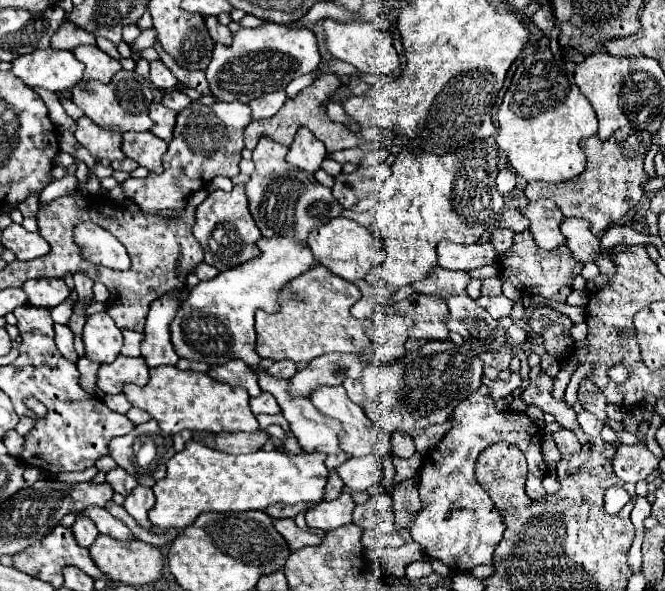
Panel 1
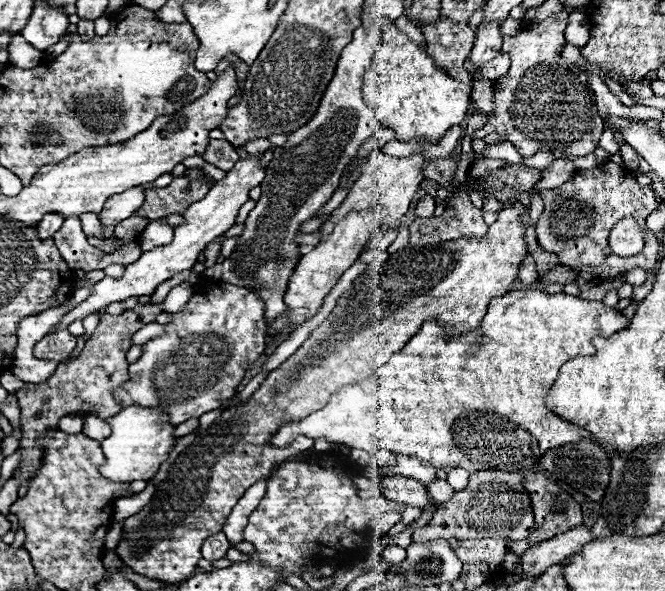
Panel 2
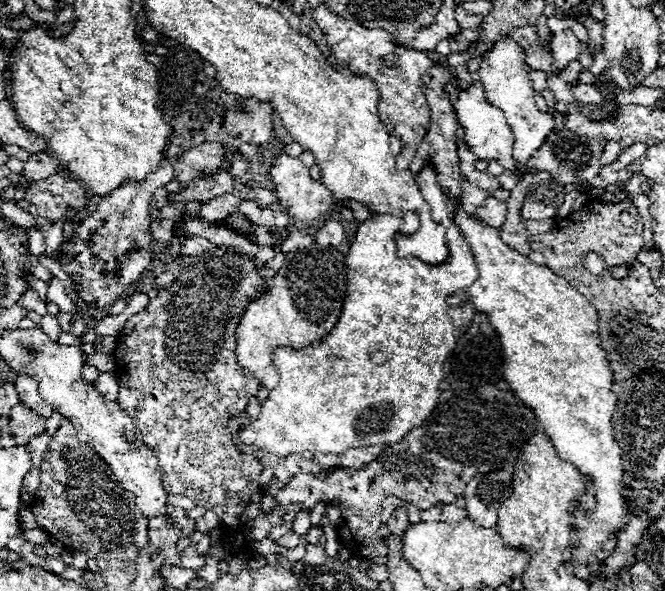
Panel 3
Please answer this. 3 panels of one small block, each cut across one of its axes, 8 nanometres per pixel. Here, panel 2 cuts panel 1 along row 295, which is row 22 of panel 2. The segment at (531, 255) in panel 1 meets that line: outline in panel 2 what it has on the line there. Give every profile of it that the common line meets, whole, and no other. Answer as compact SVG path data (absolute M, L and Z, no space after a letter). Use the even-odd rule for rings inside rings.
M562 10L544 22L520 28L514 36L506 36L510 70L494 82L494 118L490 118L490 130L510 140L520 156L536 152L552 152L558 158L586 156L594 152L606 128L596 110L586 74L576 64L560 58L566 26L568 12Z

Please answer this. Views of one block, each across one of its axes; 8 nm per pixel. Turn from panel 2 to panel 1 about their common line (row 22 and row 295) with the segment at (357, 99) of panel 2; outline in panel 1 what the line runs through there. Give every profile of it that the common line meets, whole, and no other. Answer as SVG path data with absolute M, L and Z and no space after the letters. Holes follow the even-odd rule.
M366 280L354 282L354 286L362 292L360 300L352 306L352 316L354 318L368 318L376 310L376 288L368 284Z

